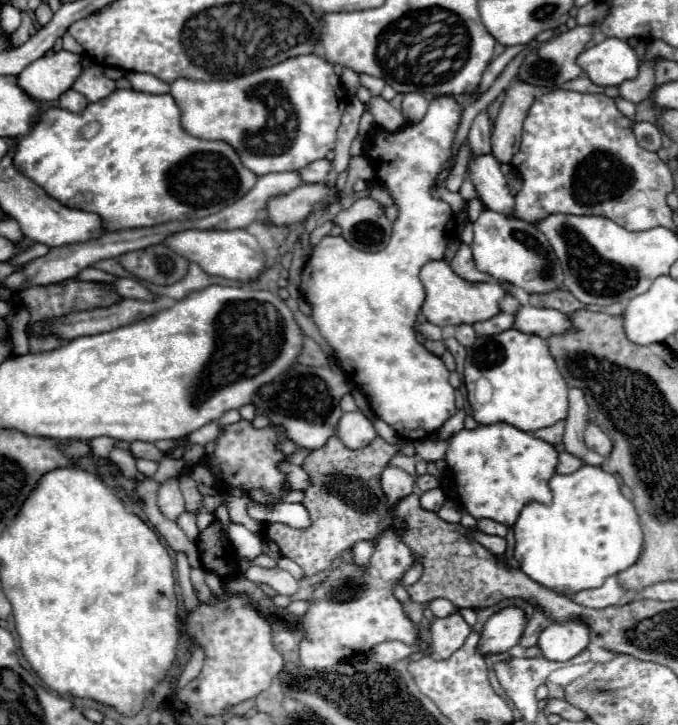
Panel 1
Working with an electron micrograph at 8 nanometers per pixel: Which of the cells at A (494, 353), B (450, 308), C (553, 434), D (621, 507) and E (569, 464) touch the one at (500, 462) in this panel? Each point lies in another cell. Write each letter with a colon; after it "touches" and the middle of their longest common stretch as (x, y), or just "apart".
A: touches (510, 425)
B: apart
C: touches (543, 439)
D: touches (538, 501)
E: touches (557, 463)

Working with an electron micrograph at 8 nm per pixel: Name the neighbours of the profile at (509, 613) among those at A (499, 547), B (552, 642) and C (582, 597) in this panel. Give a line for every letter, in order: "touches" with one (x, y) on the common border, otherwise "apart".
A: apart
B: apart
C: apart

